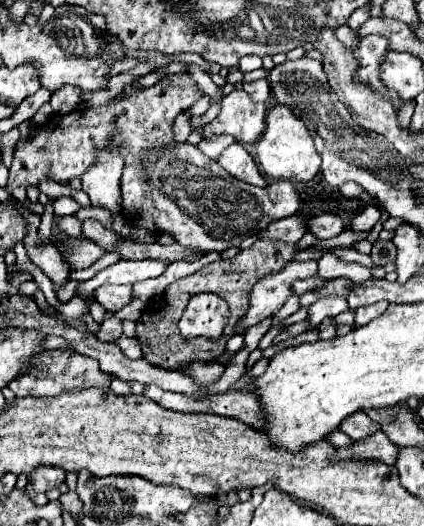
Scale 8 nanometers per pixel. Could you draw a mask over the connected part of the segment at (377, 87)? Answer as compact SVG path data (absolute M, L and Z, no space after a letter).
M367 35L359 39L359 45L353 49L353 55L359 61L359 69L353 73L353 81L369 85L373 93L377 93L385 101L391 101L393 107L399 111L405 105L405 101L393 89L389 89L379 77L381 61L385 61L385 55L389 51L389 43L381 35Z

